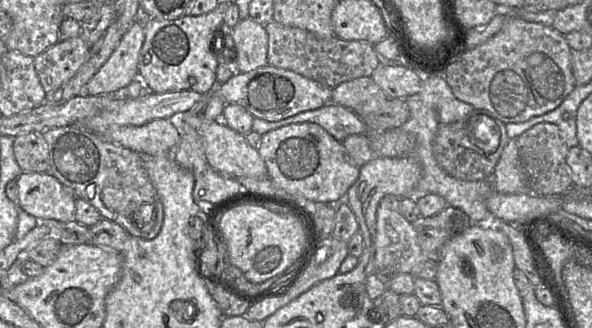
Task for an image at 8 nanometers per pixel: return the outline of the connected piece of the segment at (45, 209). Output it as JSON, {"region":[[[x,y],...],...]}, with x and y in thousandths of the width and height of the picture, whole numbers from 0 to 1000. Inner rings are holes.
{"region":[[[41,521],[29,567],[30,631],[66,677],[127,671],[127,595],[83,524]]]}

